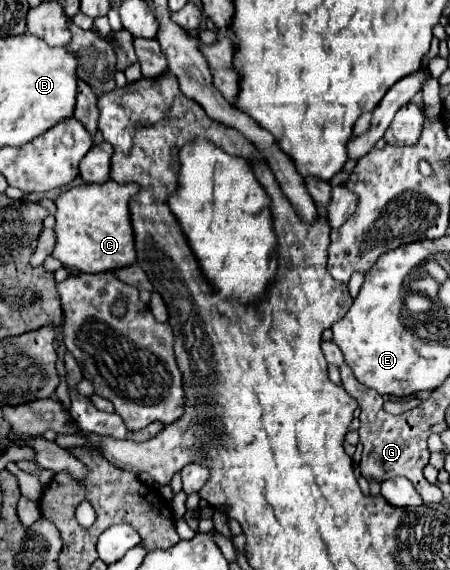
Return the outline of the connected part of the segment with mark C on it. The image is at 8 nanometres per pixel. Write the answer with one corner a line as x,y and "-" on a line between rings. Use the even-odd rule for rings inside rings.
98,143
80,161
80,177
92,185
70,187
54,199
56,205
56,245
52,257
56,257
64,267
74,267
82,273
104,273
116,267
126,267
136,261
136,251
132,247
132,225
128,219
128,199
138,191
136,183
116,183
110,177
110,157
112,145

